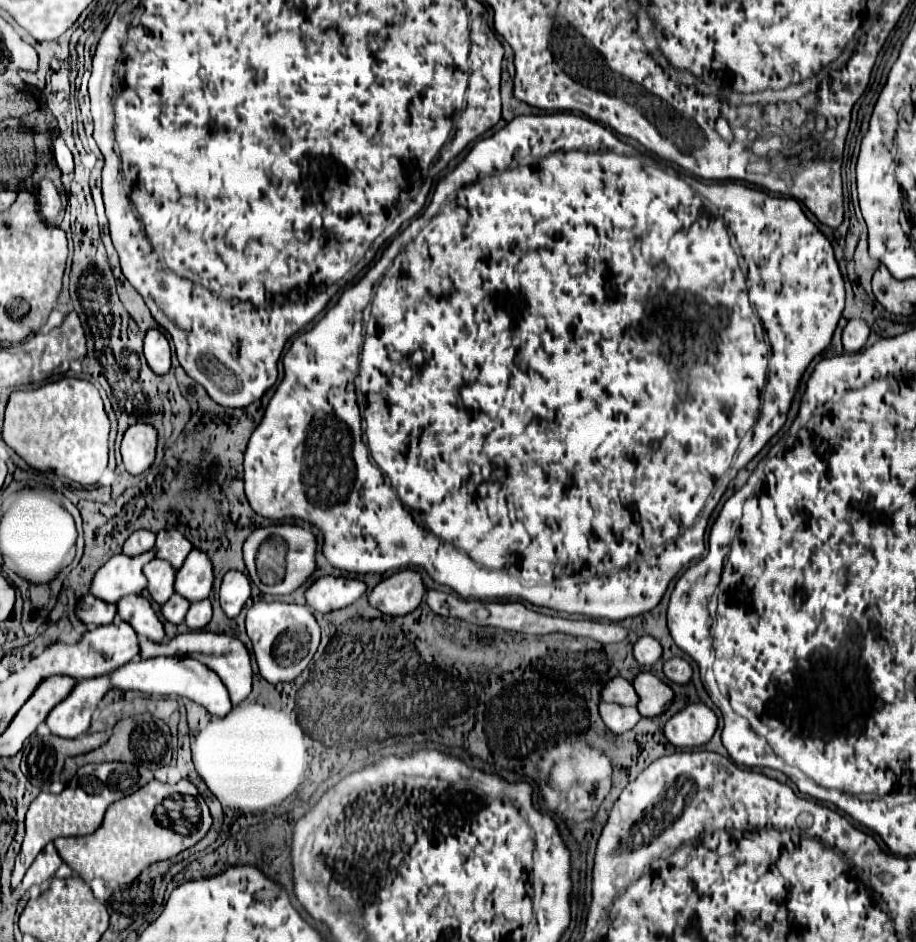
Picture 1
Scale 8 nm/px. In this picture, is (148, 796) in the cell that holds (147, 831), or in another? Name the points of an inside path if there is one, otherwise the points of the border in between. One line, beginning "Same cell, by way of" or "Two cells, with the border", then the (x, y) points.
Same cell, by way of (148, 811)

